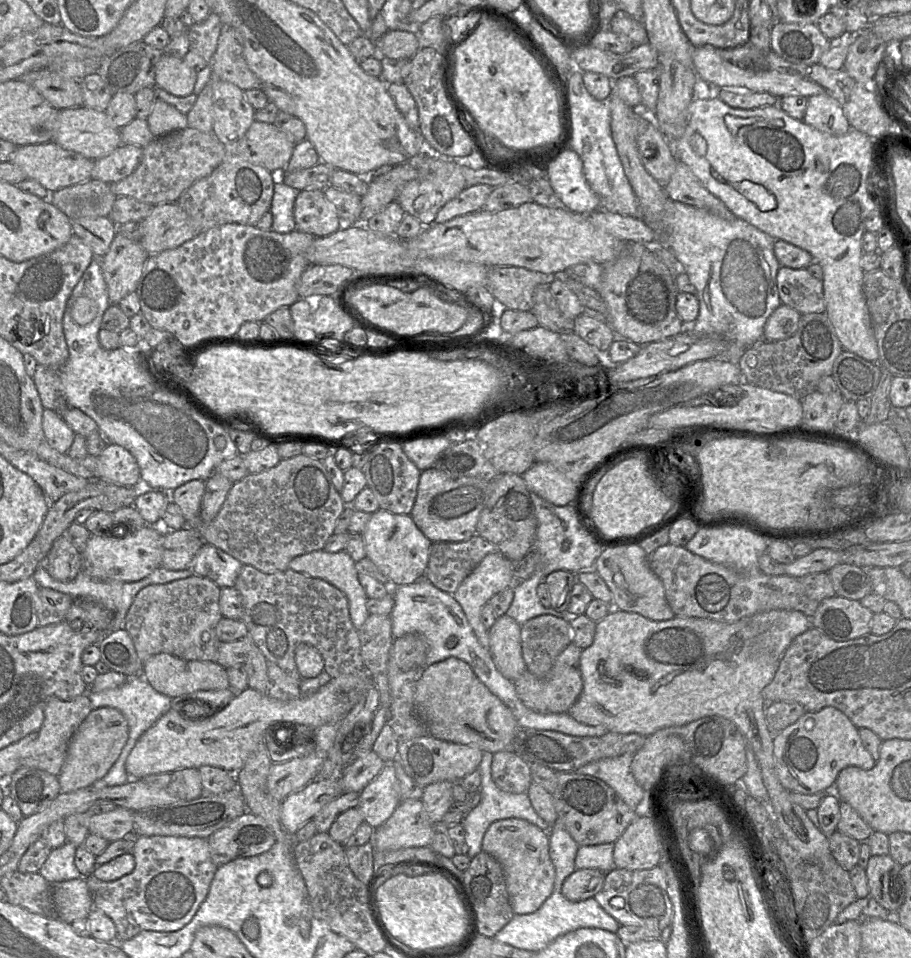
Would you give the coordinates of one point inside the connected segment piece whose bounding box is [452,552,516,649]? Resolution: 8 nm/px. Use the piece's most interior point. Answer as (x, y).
(494, 573)

